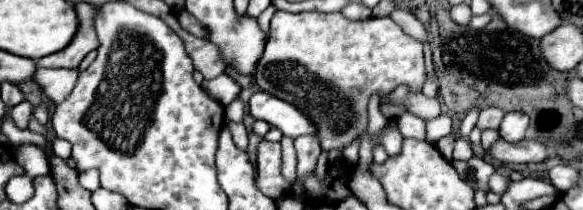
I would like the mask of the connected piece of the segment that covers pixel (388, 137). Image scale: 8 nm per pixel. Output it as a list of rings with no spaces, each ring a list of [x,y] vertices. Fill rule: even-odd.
[[[388,121],[388,125],[384,127],[382,135],[380,135],[380,143],[386,149],[388,155],[398,155],[402,149],[402,135],[398,131],[396,121]]]

